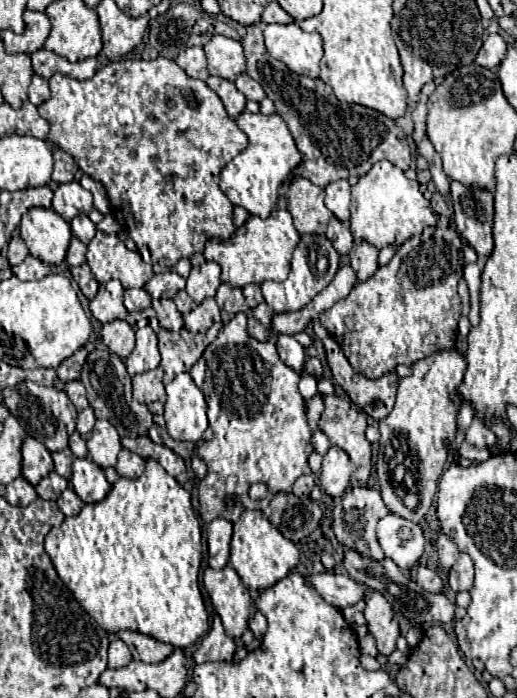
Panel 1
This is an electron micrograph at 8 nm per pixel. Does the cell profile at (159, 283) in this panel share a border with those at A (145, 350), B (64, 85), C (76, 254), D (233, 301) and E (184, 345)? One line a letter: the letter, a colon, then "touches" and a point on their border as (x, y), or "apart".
A: apart
B: touches (163, 272)
C: apart
D: apart
E: apart

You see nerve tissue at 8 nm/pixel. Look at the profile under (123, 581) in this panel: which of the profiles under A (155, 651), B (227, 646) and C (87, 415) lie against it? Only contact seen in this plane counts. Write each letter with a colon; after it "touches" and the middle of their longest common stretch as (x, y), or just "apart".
A: touches (147, 635)
B: touches (204, 635)
C: apart

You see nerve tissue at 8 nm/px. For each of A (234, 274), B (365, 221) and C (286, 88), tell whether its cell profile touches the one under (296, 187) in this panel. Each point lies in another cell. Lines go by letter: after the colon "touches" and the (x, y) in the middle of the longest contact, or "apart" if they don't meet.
A: touches (292, 220)
B: apart
C: touches (308, 180)

